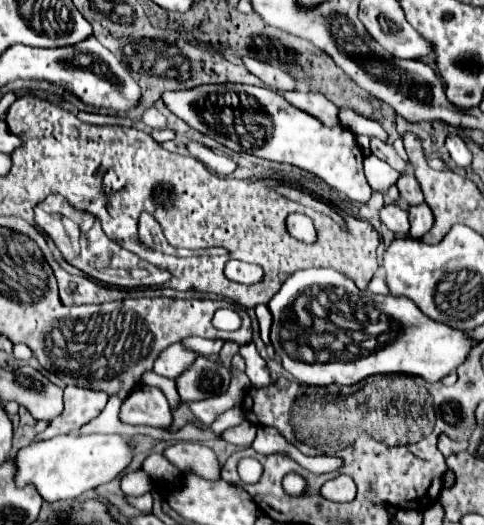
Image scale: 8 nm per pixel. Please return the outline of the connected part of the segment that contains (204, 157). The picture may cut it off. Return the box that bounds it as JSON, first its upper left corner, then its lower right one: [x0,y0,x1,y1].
[189,143,237,177]

